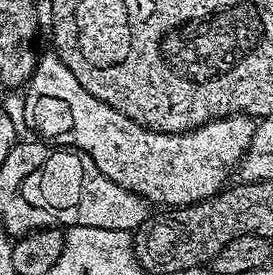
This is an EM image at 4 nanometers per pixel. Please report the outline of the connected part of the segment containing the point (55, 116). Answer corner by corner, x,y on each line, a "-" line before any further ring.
54,53
41,54
37,58
36,68
32,70
23,96
25,121
33,132
36,130
40,134
37,136
41,140
58,141
59,146
86,152
107,179
122,185
122,189
141,195
149,204
164,203
160,205
168,209
189,207
191,203
201,203
204,199
212,198
229,182
228,174
237,170
244,150
256,132
256,123
245,114
215,119
193,131
183,131
181,135
148,131
122,113
110,109
110,105
98,101
98,97
86,93
86,89
78,85
78,77
74,77
74,73
70,73
70,69
66,69
66,65

